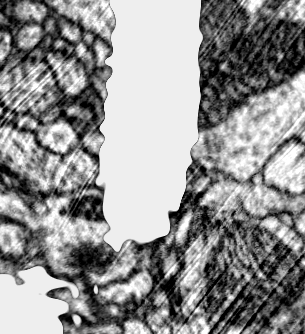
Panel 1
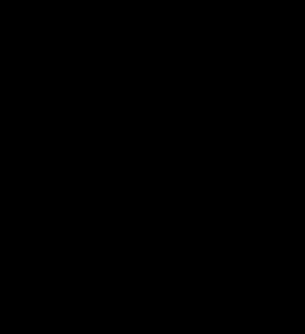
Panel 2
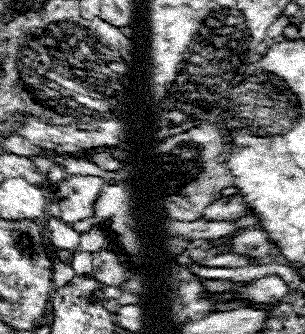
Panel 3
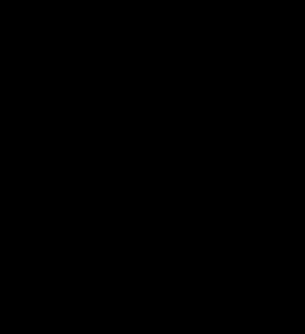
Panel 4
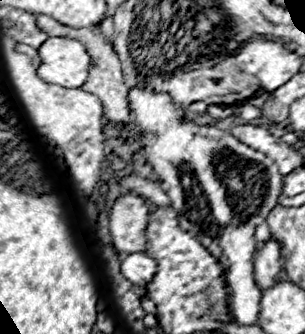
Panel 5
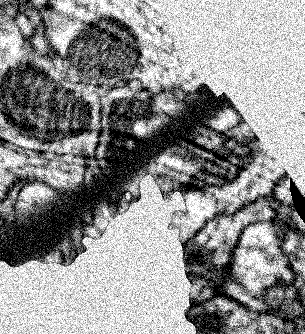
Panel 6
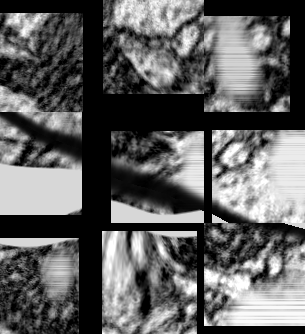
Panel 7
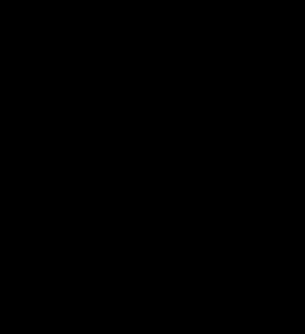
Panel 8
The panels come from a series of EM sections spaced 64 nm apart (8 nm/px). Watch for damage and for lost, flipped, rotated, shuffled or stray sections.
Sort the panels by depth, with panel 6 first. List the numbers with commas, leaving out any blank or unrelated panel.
6, 3, 1, 5, 7

